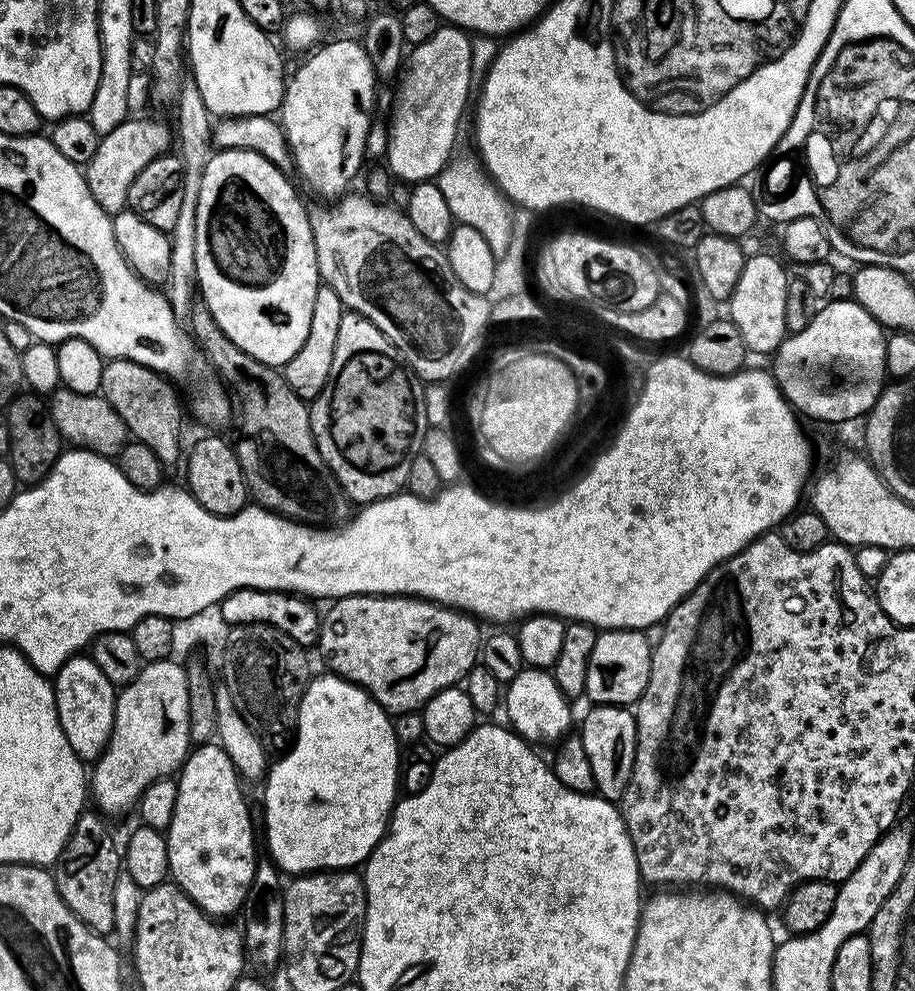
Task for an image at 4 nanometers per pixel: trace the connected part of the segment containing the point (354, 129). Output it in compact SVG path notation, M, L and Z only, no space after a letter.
M359 39L336 40L333 44L326 44L317 47L293 76L291 73L286 84L284 103L278 109L278 119L288 139L295 171L300 171L301 178L318 195L325 196L325 201L332 202L351 189L348 187L352 179L359 174L360 166L365 163L363 151L377 111L378 79L375 66Z

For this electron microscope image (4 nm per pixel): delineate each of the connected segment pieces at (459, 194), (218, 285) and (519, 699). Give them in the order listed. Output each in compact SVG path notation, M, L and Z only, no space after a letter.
M479 159L457 160L447 163L438 176L438 183L442 190L442 198L446 198L446 206L450 206L450 214L456 224L474 226L482 238L486 238L486 246L496 257L502 257L510 250L511 218L513 205L507 196L496 187L491 176L484 170Z
M216 150L208 157L201 174L201 190L197 200L197 236L196 236L196 284L199 295L206 302L210 314L214 314L214 322L222 326L222 334L234 342L250 358L268 364L277 370L283 369L285 364L302 350L302 342L306 342L306 334L310 334L310 322L314 315L314 300L318 298L318 290L322 287L318 262L316 261L316 247L309 209L304 209L296 188L287 180L285 173L278 166L274 166L262 154L254 154L250 150Z
M525 667L507 682L506 691L502 696L502 708L503 704L508 711L507 723L514 729L516 735L523 736L533 745L552 743L555 745L569 735L571 728L568 727L572 724L573 705L556 684L556 678L551 671Z

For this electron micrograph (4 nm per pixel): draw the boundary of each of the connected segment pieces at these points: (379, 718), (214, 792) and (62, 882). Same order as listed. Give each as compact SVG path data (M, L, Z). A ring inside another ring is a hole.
M327 674L328 676L317 675L309 680L308 689L304 691L303 698L300 699L300 709L296 712L296 741L292 744L292 749L285 754L281 760L271 761L267 769L268 781L264 784L264 836L268 839L267 855L276 865L281 873L287 874L307 874L309 872L319 872L321 870L335 870L338 868L355 869L363 865L368 859L368 855L380 844L380 839L388 830L388 821L397 803L396 788L398 792L398 781L402 776L402 759L400 760L400 748L396 745L396 732L392 729L389 713L381 708L378 701L373 700L367 692L358 684L351 684L341 676Z
M219 743L196 744L178 769L176 805L166 830L168 838L168 870L171 879L192 901L213 918L232 918L243 909L255 876L258 852L252 833L252 816L240 789L242 777Z
M96 810L81 812L72 837L66 842L60 859L54 865L54 875L58 894L62 894L66 906L74 910L76 917L93 932L108 934L115 926L114 884L118 870L122 867L122 858L114 850L109 825L104 825L103 819L105 817Z

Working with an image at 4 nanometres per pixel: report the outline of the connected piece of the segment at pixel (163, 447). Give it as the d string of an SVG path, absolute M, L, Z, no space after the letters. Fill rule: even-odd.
M108 360L102 370L100 392L104 399L110 402L110 406L114 406L114 410L122 418L129 433L146 446L150 446L150 450L154 450L154 454L158 454L158 458L166 466L172 466L179 456L181 459L180 430L186 423L186 416L180 413L180 400L172 388L175 388L173 381L167 376L160 376L154 370L133 360Z

